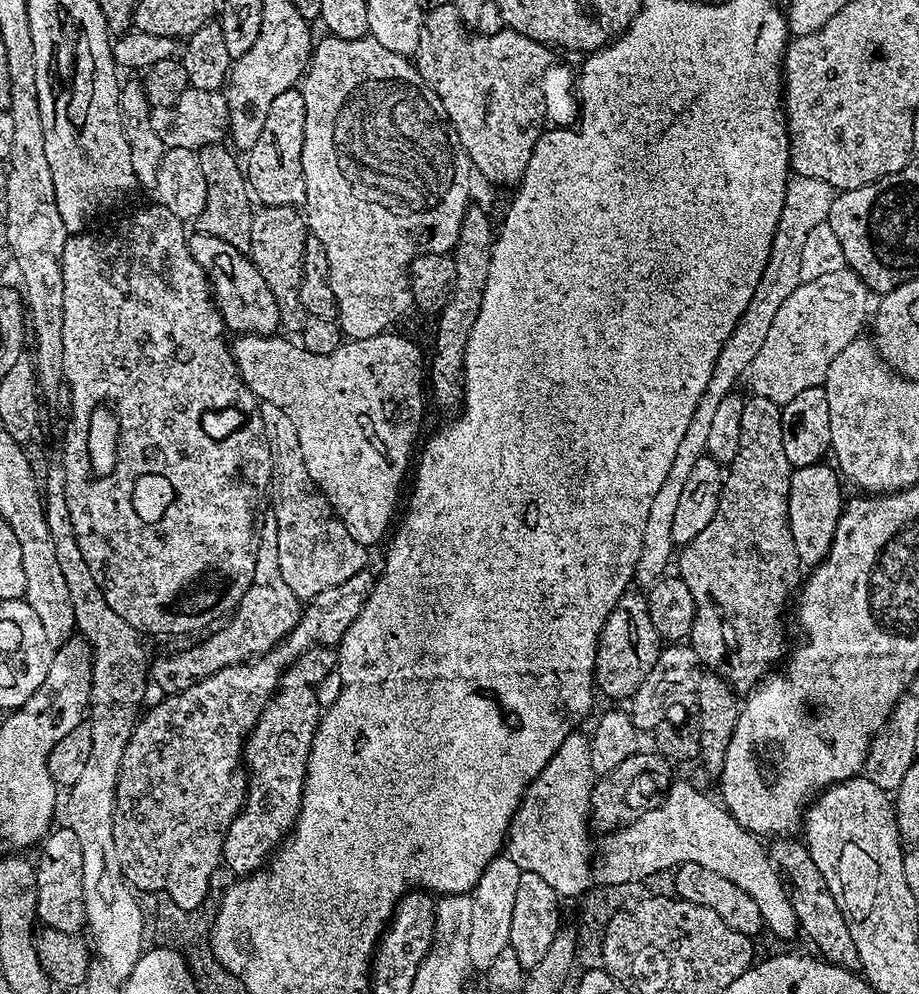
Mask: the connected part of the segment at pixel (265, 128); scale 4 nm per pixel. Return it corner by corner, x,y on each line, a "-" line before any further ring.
291,88
286,90
286,94
278,94
278,98
274,98
270,114
266,114
266,123
262,125
262,134
246,156
250,191
261,205
300,208
306,202
302,138
306,138
306,102
303,91

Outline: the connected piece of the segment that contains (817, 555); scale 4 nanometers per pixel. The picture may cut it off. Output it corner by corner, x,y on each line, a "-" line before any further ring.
828,462
802,466
792,473
788,517
790,534
794,538
794,550
798,550
801,565
815,566
828,557
842,511
839,479
841,480
841,477
837,469

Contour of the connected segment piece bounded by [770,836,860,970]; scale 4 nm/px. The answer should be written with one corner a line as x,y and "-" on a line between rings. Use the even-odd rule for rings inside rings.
788,836
773,839
770,844
772,863
785,876
791,886
790,895
793,900
795,916
799,922
799,931
808,935
816,943
815,951
830,964
849,970
859,969
860,959
854,946
854,938
850,938
850,930
846,926
846,918
834,901
834,896
826,886
822,872
818,870
813,858
810,857
807,845
799,839
792,840

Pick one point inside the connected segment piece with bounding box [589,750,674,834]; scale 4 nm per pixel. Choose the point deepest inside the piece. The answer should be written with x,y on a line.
645,774

